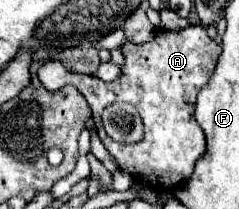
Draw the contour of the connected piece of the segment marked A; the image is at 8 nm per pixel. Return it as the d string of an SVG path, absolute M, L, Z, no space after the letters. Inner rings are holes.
M189 25L181 31L157 31L155 37L143 45L125 43L121 47L125 63L115 81L103 83L93 75L73 75L61 65L61 61L47 61L39 67L39 79L47 89L60 89L64 85L77 85L85 95L97 125L97 133L107 147L107 151L119 163L119 169L127 171L135 181L147 179L151 187L161 191L173 191L185 183L201 153L205 153L205 135L199 129L193 109L197 93L213 75L217 59L221 55L221 45L211 39L203 25ZM115 101L133 103L145 125L145 139L135 145L123 145L109 139L101 125L101 113L107 105Z

